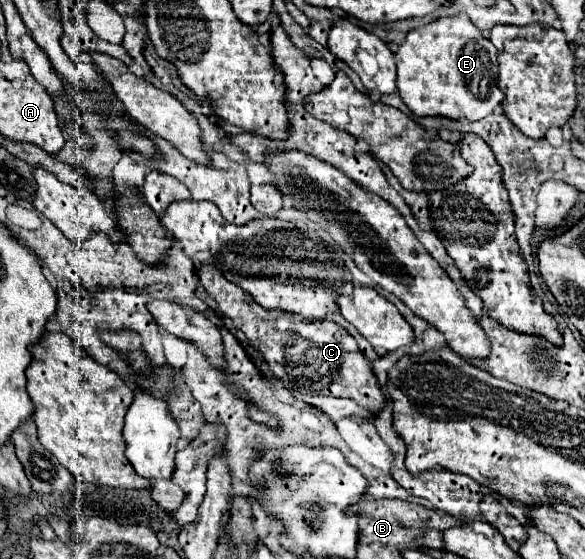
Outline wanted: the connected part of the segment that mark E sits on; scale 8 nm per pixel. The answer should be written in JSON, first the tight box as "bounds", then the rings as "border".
{"bounds":[395,16,505,120],"border":[[[465,16],[439,18],[411,30],[395,54],[397,92],[415,116],[481,120],[505,100],[497,88],[497,50]]]}

